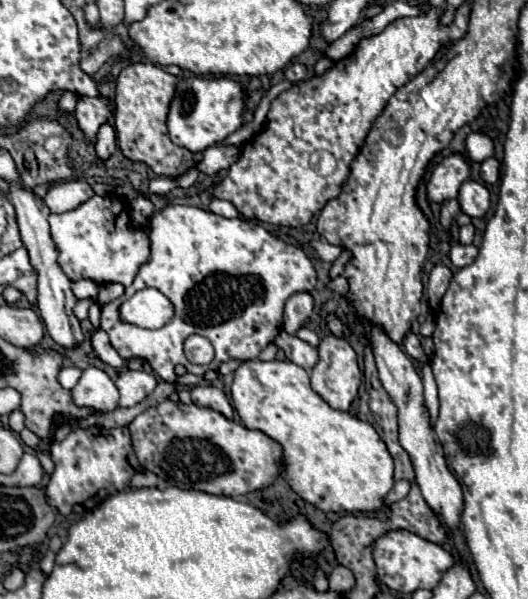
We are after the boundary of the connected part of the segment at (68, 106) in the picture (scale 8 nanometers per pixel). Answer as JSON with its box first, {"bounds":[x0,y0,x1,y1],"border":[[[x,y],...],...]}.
{"bounds":[56,92,78,114],"border":[[[62,92],[62,96],[60,96],[60,100],[58,100],[56,106],[58,106],[58,110],[62,114],[74,114],[76,102],[78,102],[78,96],[74,92]]]}

